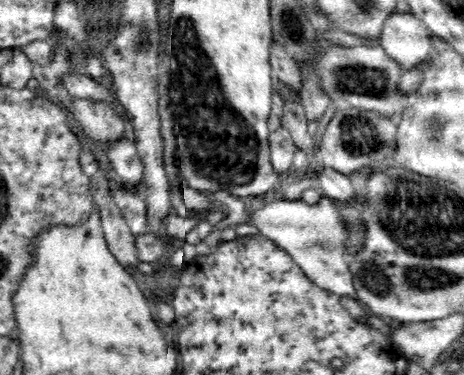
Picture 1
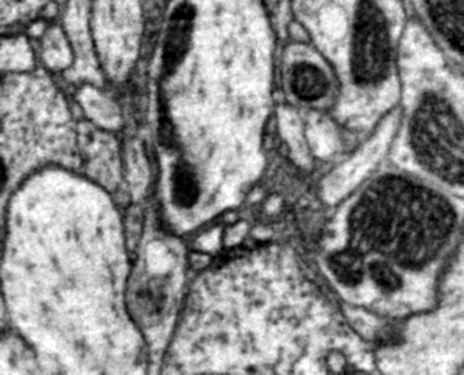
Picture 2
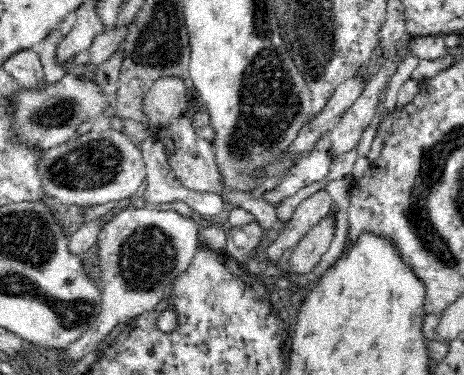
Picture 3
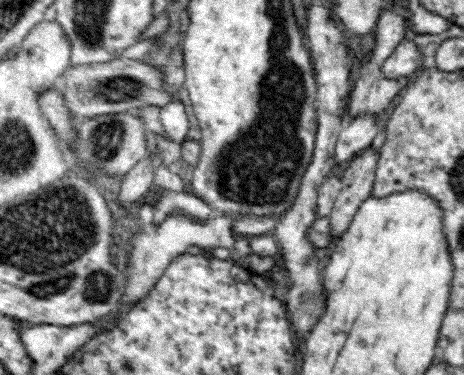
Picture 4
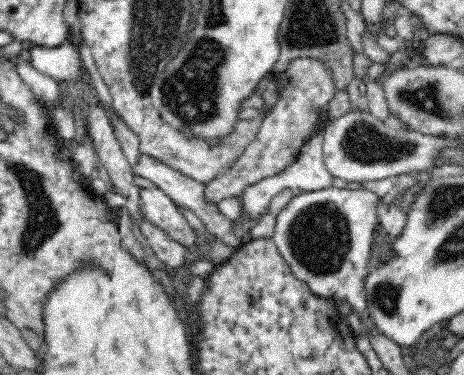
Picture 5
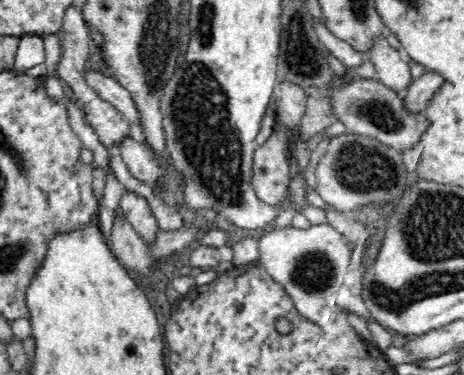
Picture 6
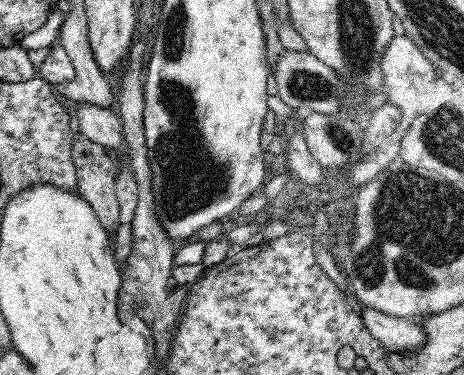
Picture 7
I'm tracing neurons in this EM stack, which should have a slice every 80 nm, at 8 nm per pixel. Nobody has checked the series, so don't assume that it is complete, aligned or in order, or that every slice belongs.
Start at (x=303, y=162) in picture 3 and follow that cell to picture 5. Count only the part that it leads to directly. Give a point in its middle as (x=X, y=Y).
(x=186, y=193)

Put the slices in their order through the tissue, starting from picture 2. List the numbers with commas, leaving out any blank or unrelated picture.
2, 7, 4, 1, 6, 3, 5

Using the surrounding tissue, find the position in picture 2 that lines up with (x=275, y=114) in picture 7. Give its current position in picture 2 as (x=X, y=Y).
(x=280, y=117)

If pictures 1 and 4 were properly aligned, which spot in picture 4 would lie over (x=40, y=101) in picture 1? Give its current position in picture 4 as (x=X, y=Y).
(x=422, y=86)

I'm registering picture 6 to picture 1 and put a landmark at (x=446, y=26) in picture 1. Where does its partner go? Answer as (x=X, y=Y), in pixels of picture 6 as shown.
(x=435, y=58)

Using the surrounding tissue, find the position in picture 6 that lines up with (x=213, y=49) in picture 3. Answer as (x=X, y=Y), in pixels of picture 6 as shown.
(x=252, y=63)

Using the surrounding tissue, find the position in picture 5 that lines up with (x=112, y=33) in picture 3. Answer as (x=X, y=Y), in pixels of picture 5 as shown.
(x=353, y=19)

